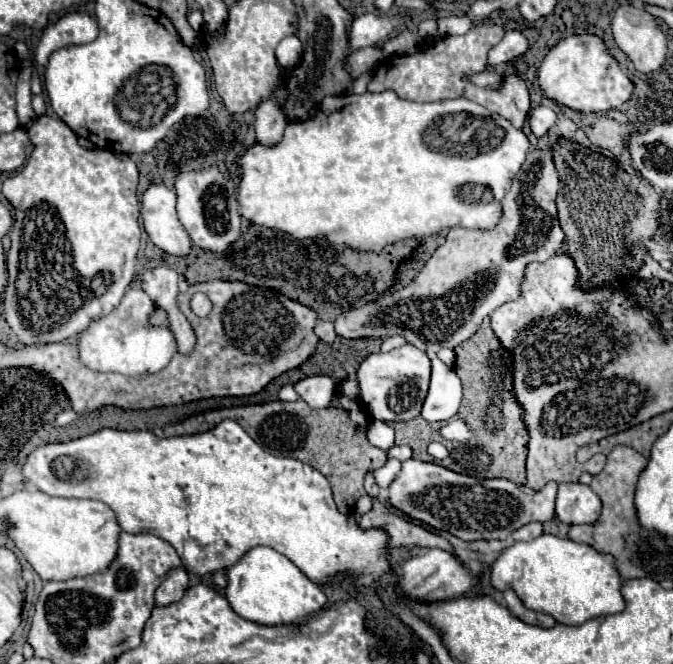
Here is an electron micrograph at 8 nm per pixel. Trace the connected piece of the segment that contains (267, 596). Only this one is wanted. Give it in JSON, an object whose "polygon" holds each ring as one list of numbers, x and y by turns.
{"polygon":[[253,547,237,563,225,571,227,587,225,599,231,609,249,621,261,625,283,625,299,623,327,605,327,597,317,583,313,583,305,573,299,571,285,555,271,547]]}

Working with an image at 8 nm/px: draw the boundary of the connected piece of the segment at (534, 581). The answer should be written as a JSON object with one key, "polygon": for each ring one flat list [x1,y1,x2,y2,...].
{"polygon":[[543,533,541,537,533,541,515,541,497,555,497,559,489,565,489,573,491,573,491,585,497,591,507,591,507,589,515,591,527,609,547,613,555,617,557,623,581,625,593,617,611,615,611,613,619,613,625,609,625,601,619,591,621,579,615,569,613,557,601,555,593,547,585,543,575,543,571,539,561,539,561,537]]}

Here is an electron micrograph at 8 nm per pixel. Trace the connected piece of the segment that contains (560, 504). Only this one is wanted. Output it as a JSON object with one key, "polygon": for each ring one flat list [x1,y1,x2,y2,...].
{"polygon":[[561,483,555,501,555,515,559,521,577,525,577,523,595,523,601,513,601,501,591,491,591,487,581,483]]}

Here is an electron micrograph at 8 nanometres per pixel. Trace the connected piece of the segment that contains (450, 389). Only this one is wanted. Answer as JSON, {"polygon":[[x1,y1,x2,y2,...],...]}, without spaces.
{"polygon":[[435,353,431,357,431,383,423,401,421,417,425,421,449,421,461,403,461,381,453,367,447,367]]}

